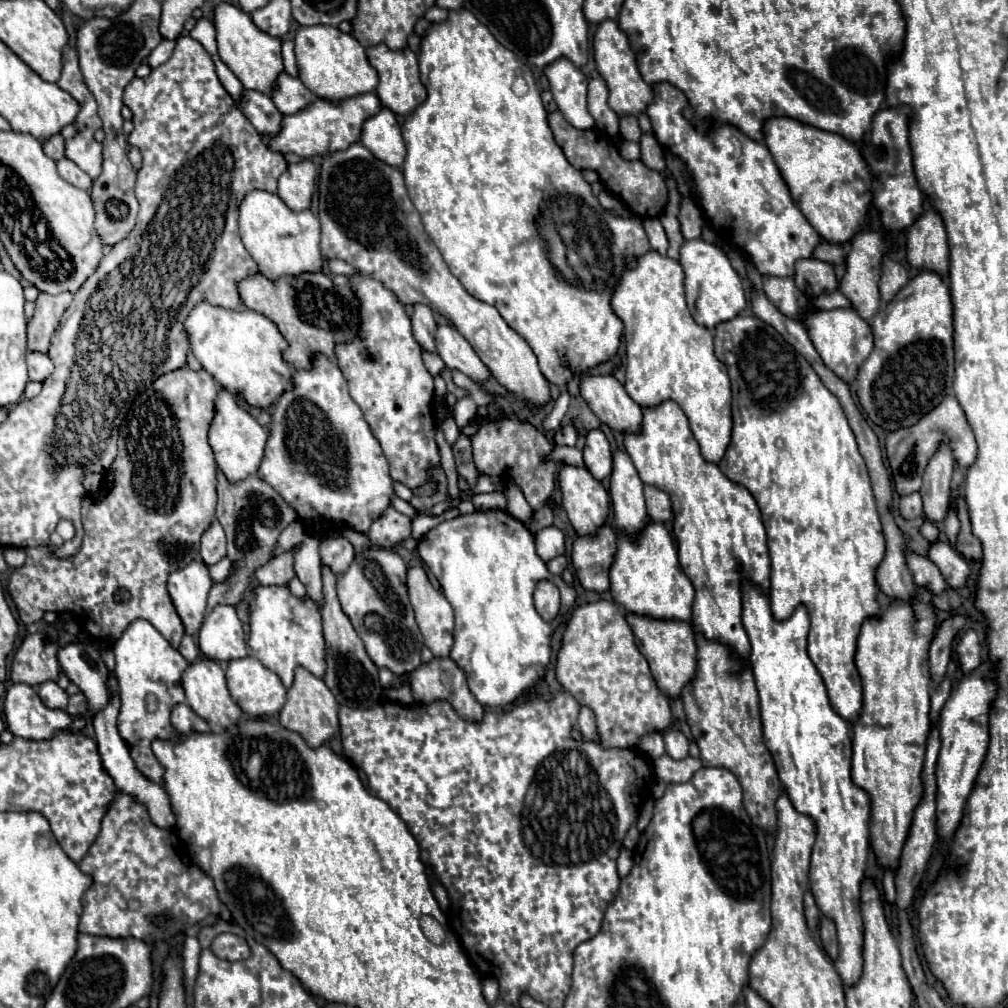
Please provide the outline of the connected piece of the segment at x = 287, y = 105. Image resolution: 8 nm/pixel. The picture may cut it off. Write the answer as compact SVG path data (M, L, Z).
M282 72L276 82L276 90L270 96L276 104L276 108L282 114L298 114L298 110L304 110L314 102L314 94L306 90L306 86L300 82L300 78L290 78L290 74Z

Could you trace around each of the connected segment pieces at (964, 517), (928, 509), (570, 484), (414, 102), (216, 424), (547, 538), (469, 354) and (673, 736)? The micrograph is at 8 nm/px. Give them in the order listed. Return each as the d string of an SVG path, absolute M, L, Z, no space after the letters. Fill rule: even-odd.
M964 498L956 500L956 508L958 508L958 518L960 518L960 532L958 532L958 540L954 546L964 558L978 560L982 556L982 546L980 546L978 538L974 538L970 532L970 520L968 520L968 510L966 510Z
M942 446L928 462L924 472L924 484L920 488L924 500L924 516L930 522L944 522L950 506L950 478L954 470L954 458L948 446Z
M562 466L558 472L562 508L566 510L578 536L596 534L610 512L610 496L604 486L586 470Z
M378 44L378 46L370 46L366 50L368 54L368 62L376 68L378 76L380 76L380 84L376 88L376 94L382 102L382 106L390 108L394 114L400 116L410 116L424 100L426 100L426 88L420 82L420 70L418 70L418 56L410 50L390 50L386 44Z
M222 390L216 400L216 416L212 420L208 438L210 438L216 464L224 472L228 482L240 482L258 472L264 454L264 444L268 440L268 430L262 428L244 408L240 408L238 398L234 394Z
M548 526L536 534L536 552L538 556L548 562L556 556L562 556L566 552L564 546L564 534L556 526Z
M446 324L438 328L436 348L438 356L444 360L446 366L464 372L476 384L484 384L490 378L490 370L486 368L486 364L478 358L474 348L454 326Z
M668 730L664 734L664 744L666 744L666 754L674 760L682 760L688 756L688 738L678 732L678 730Z

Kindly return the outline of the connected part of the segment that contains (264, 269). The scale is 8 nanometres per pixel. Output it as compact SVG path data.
M262 190L246 194L240 204L240 236L260 272L272 282L284 276L322 272L324 256L320 252L320 220L310 210L292 212L276 194Z

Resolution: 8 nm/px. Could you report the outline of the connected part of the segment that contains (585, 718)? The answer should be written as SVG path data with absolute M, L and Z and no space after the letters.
M586 706L580 708L580 714L578 714L578 726L580 726L580 732L582 732L584 738L598 742L596 730L594 730L594 712L592 712L590 708L586 708Z

